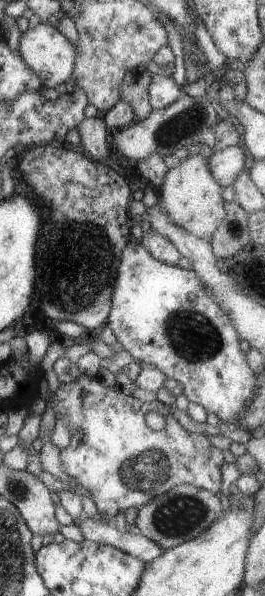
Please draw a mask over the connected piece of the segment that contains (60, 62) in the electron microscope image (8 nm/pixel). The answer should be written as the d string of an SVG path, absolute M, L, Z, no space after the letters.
M40 21L34 28L21 32L18 52L41 80L42 86L54 87L70 80L72 76L77 50L57 28L50 26L50 23Z

